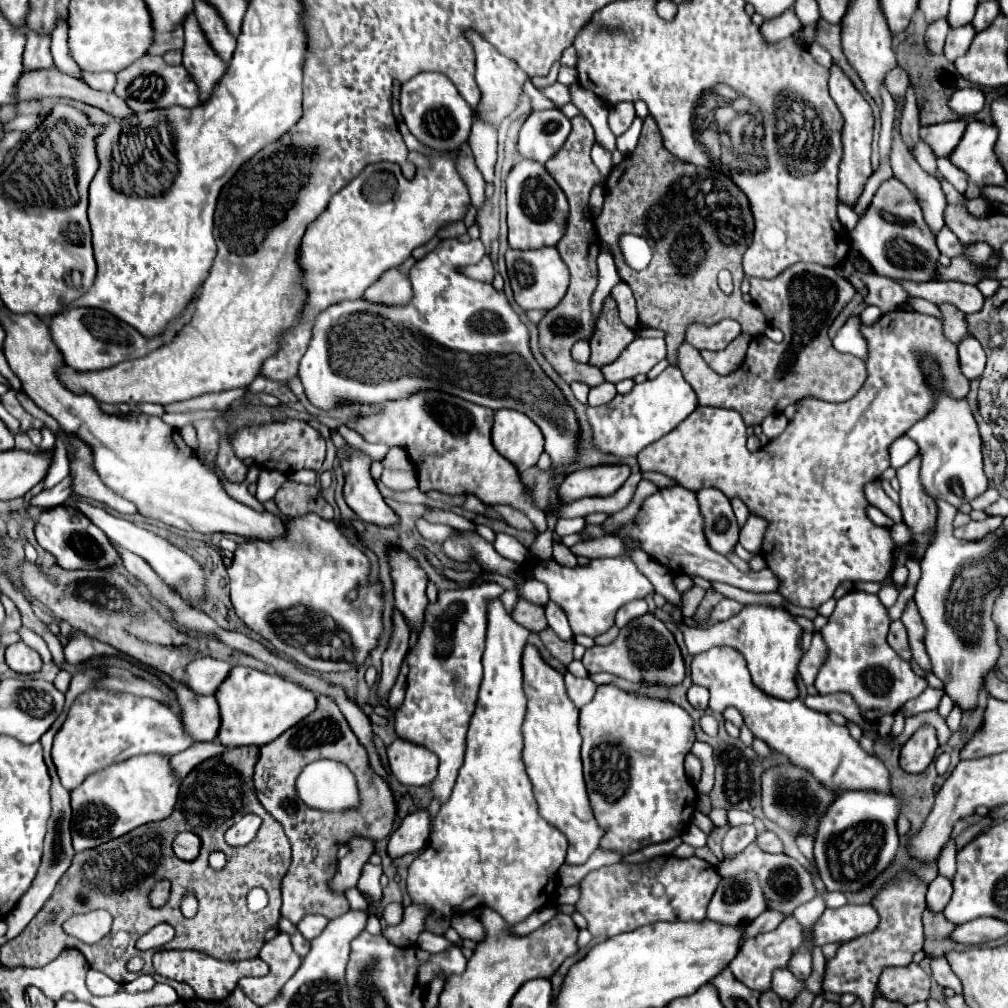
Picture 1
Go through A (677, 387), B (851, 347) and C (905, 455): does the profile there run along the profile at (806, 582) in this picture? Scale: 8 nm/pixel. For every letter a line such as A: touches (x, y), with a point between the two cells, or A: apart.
A: touches (669, 431)
B: touches (867, 342)
C: touches (889, 447)

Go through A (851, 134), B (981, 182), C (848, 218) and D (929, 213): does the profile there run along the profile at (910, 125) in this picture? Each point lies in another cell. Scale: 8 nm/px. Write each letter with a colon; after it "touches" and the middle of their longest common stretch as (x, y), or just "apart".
A: apart
B: apart
C: apart
D: touches (903, 143)

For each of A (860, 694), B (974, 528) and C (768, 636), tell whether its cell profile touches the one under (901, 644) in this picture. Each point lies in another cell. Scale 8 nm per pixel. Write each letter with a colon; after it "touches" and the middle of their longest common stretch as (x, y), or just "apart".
A: touches (892, 647)
B: apart
C: apart

